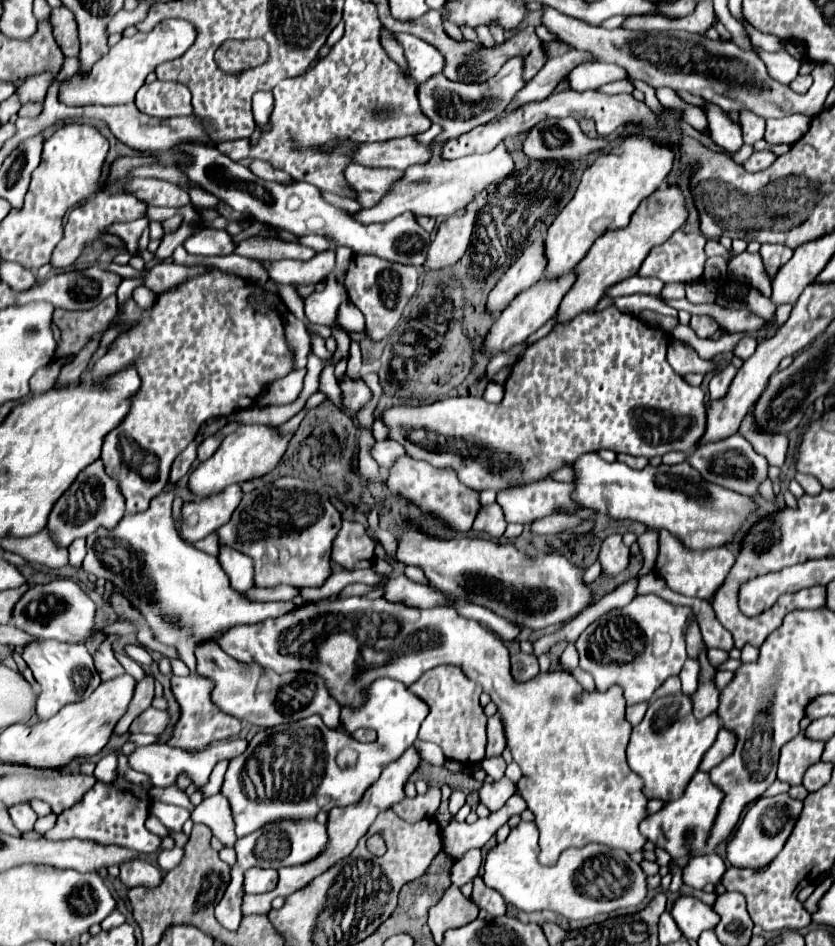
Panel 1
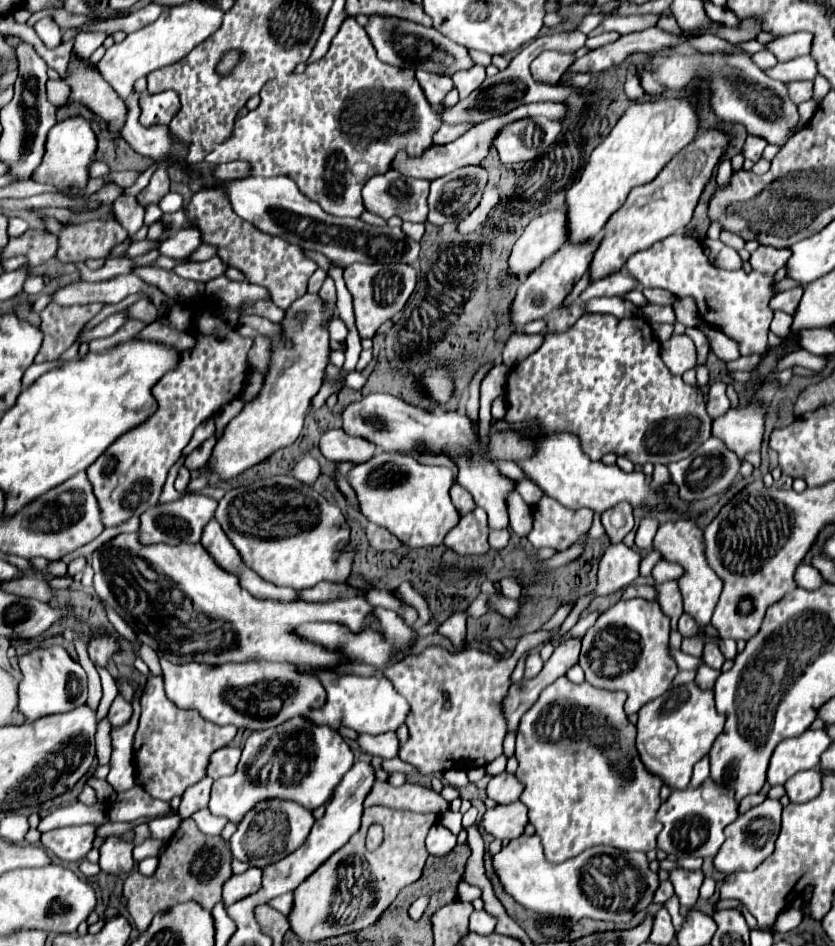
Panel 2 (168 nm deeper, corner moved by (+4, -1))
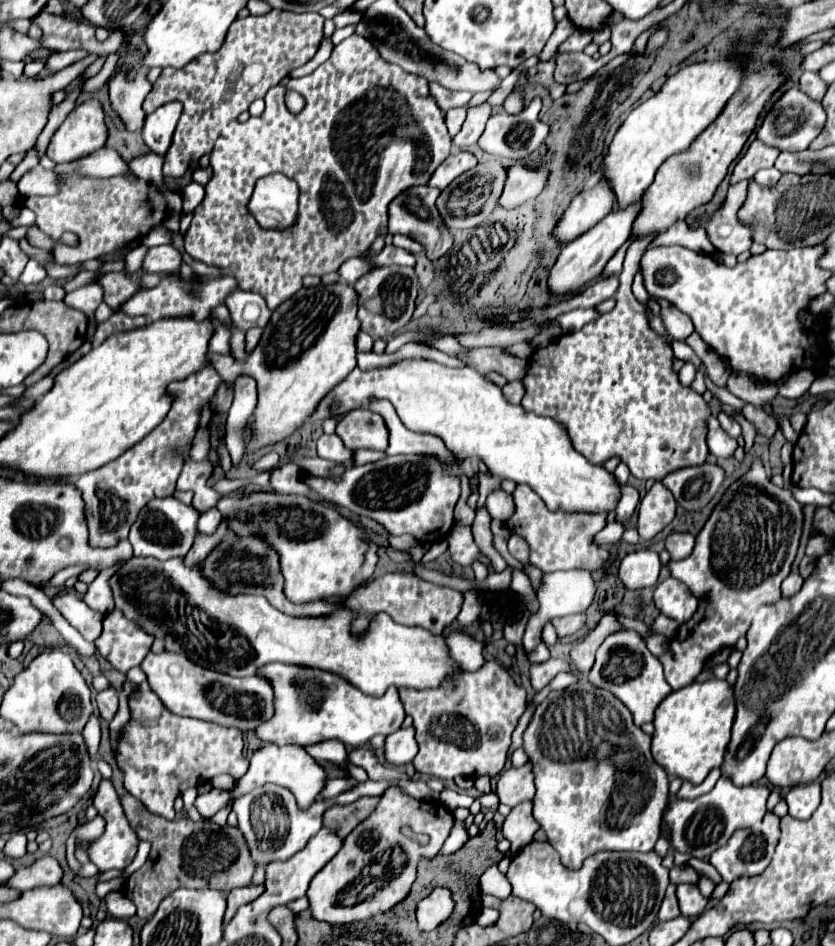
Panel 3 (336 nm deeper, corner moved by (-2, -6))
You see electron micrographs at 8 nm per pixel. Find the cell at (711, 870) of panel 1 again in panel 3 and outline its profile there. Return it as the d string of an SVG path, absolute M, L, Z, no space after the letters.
M682 883L678 885L678 901L680 901L680 911L684 917L688 919L694 919L698 915L704 913L706 905L708 905L708 897L704 897L696 885L692 883Z

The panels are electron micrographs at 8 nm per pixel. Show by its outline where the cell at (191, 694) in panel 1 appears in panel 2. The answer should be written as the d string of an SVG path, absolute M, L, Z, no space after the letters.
M150 676L146 680L146 688L140 696L140 724L134 734L134 780L142 786L152 798L170 802L174 796L182 796L184 790L206 776L206 766L210 762L210 754L214 750L226 748L234 736L234 726L218 726L214 722L206 722L196 710L182 710L174 706L164 694L162 678Z

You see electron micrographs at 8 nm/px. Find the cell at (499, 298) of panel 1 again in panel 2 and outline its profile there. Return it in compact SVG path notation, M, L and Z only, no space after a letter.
M566 208L536 216L526 226L520 240L514 244L508 260L508 272L522 278L528 276L568 240L568 234L570 232L566 222Z

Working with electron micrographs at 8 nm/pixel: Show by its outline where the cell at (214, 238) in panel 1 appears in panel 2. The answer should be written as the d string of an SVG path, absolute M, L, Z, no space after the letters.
M194 228L190 230L178 230L176 234L172 234L166 242L162 242L158 246L158 252L162 256L168 256L168 258L176 258L176 260L182 260L182 258L188 258L198 246L200 246L200 232Z

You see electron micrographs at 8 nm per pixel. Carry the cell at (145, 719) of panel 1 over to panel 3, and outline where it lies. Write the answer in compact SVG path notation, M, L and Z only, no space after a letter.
M110 687L110 689L102 691L102 693L98 693L96 695L96 701L98 701L98 709L100 709L102 719L112 721L114 715L116 715L116 711L118 711L118 695L116 695L116 689Z

